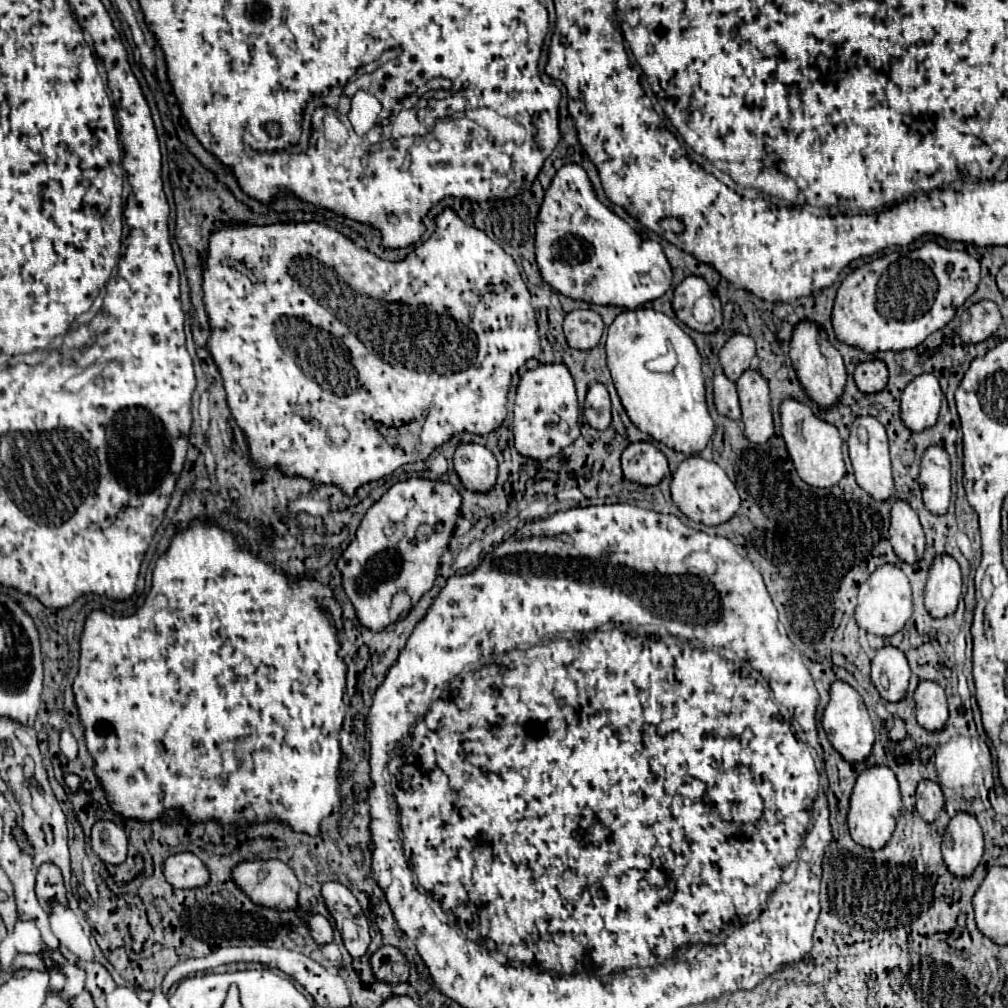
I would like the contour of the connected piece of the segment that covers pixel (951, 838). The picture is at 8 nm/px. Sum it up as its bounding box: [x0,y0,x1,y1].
[941,812,983,878]

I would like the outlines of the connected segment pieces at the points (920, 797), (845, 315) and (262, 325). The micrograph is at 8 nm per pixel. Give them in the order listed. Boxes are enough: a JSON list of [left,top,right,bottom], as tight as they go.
[[917,782,945,822],[831,242,979,354],[203,208,541,496]]

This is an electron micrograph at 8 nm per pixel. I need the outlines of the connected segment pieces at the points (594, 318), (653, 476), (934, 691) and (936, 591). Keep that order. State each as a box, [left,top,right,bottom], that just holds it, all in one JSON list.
[[563,310,603,350],[621,442,669,486],[915,680,949,732],[925,554,961,618]]

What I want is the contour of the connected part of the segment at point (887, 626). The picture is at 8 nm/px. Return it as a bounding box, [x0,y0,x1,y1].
[855,564,913,638]

